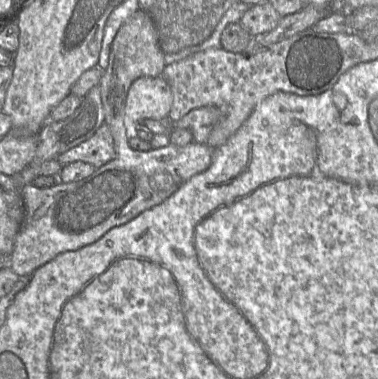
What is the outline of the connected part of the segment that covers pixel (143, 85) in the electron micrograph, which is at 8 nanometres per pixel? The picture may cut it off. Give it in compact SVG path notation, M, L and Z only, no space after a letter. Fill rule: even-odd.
M162 76L140 77L130 86L125 116L131 129L144 119L161 120L168 116L173 103L169 84Z

